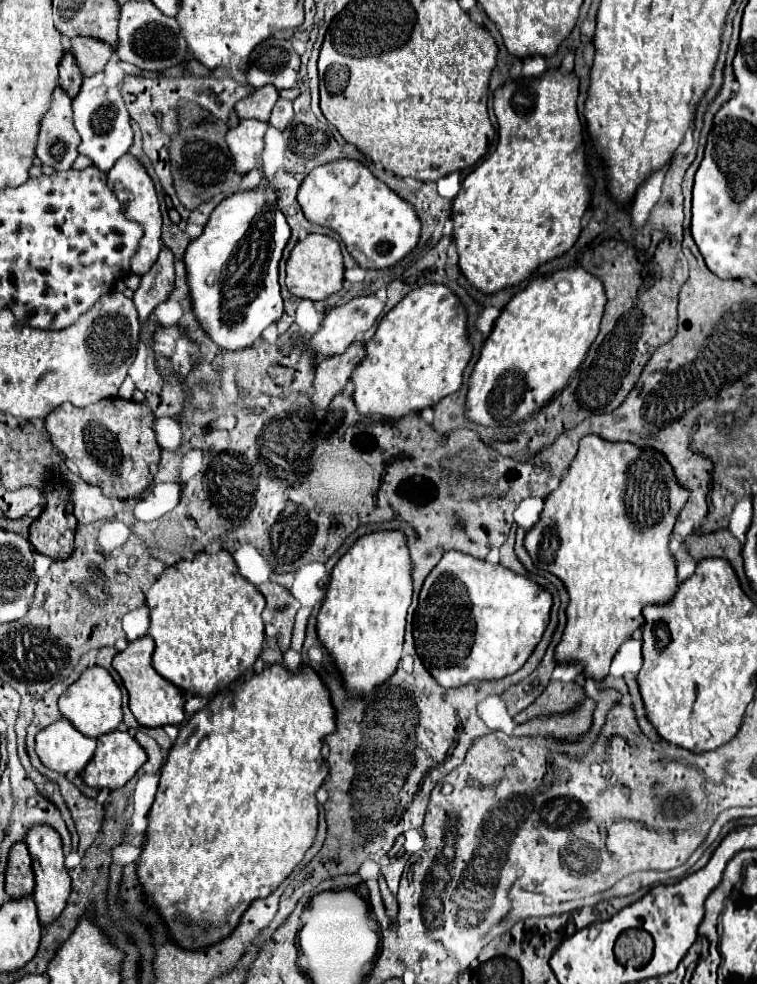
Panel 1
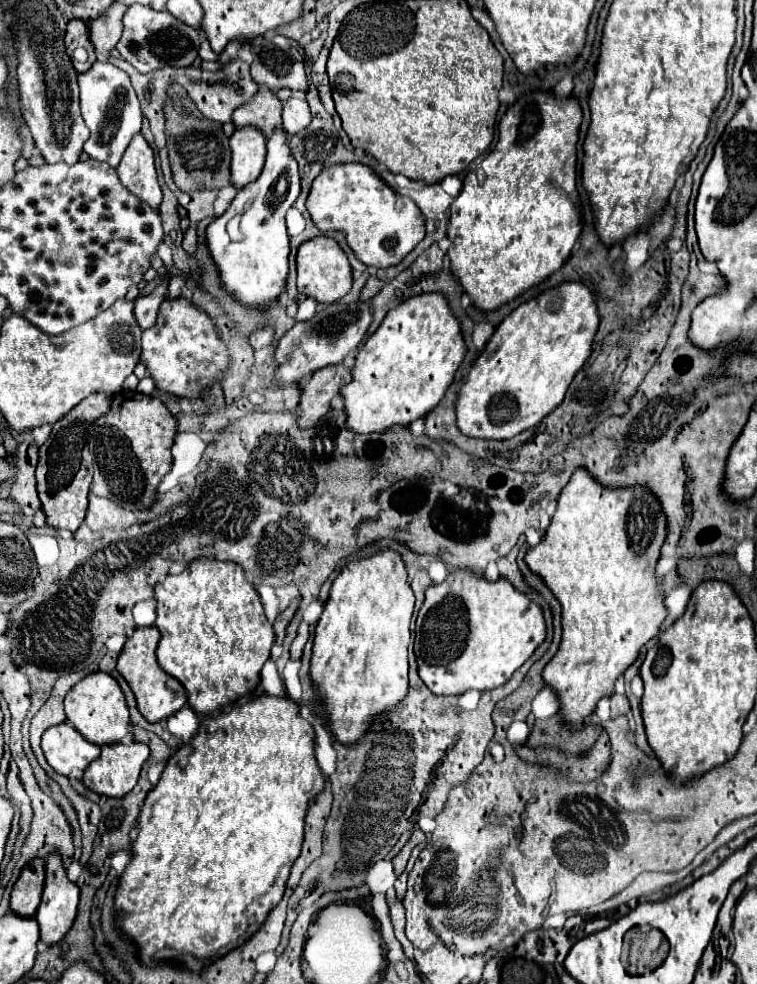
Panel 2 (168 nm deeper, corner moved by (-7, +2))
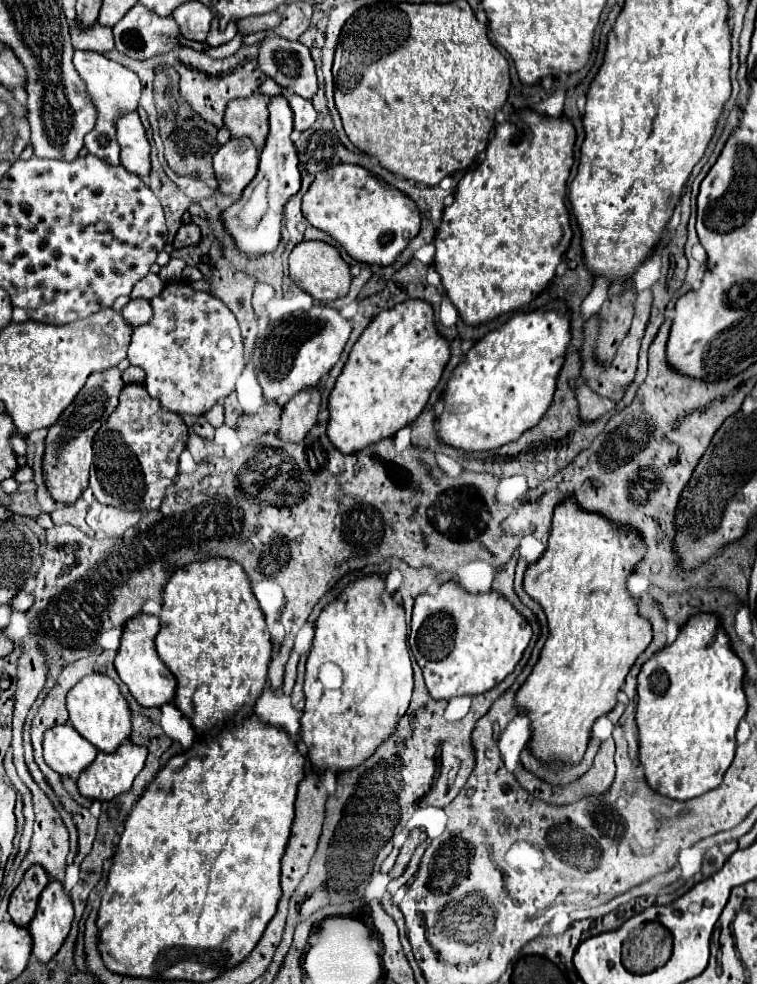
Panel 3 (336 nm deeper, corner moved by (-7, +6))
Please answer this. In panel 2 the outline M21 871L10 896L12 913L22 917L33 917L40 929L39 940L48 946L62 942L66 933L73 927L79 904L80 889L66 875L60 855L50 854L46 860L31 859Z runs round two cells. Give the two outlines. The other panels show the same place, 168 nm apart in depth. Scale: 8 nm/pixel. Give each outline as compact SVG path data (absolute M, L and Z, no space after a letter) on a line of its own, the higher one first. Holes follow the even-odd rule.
M57 853L50 854L49 857L46 858L45 866L46 878L43 895L33 919L36 919L40 929L39 940L48 946L56 946L56 943L62 942L66 933L68 933L74 925L79 904L80 889L78 885L76 885L76 882L72 883L67 877L62 859Z
M41 858L31 859L21 871L10 896L12 913L22 917L35 917L43 895L46 866Z

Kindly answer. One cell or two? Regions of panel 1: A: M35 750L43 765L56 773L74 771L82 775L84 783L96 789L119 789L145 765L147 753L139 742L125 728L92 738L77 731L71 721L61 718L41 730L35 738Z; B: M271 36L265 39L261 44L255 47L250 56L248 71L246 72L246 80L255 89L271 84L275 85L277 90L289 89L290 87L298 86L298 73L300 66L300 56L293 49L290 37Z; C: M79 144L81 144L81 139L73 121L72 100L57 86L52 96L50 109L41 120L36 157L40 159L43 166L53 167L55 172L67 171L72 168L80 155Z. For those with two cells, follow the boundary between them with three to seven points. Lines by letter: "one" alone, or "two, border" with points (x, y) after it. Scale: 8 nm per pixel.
A: two, border (96, 738), (94, 753), (84, 766), (81, 774)
B: one
C: one

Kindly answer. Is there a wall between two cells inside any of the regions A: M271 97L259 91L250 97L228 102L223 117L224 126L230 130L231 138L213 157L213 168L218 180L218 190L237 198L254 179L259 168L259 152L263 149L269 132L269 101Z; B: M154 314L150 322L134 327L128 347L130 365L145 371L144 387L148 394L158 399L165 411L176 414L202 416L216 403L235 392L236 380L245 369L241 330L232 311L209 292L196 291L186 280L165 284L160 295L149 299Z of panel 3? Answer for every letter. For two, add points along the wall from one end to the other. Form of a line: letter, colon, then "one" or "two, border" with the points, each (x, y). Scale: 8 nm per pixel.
A: two, border (231, 137), (247, 136), (253, 142), (258, 152)
B: one

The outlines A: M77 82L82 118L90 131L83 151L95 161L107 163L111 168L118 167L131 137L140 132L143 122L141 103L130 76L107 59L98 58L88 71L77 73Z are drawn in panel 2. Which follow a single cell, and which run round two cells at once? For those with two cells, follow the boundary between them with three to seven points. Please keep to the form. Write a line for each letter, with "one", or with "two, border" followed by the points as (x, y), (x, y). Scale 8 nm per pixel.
A: one

